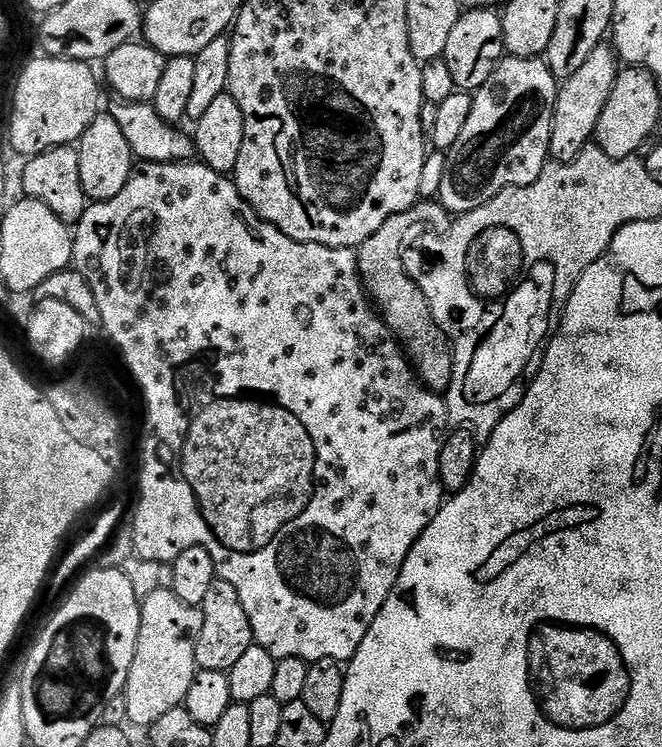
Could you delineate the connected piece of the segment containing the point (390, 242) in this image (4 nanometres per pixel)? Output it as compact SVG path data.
M418 202L408 212L386 218L381 228L374 230L374 234L370 234L370 238L366 238L366 242L362 242L356 252L360 280L364 283L369 301L406 353L420 383L429 392L437 394L444 394L452 381L452 350L438 322L434 322L428 300L416 281L409 278L402 253L405 251L404 239L411 234L412 227L419 220L441 215L441 212L439 203Z

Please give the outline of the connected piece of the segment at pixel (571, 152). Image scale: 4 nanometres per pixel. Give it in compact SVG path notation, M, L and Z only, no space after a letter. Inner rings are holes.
M603 43L594 50L594 54L590 54L590 58L586 58L586 62L582 62L578 74L559 85L550 134L550 156L555 163L569 164L595 137L598 118L602 118L610 90L614 90L617 71L617 55L607 43Z

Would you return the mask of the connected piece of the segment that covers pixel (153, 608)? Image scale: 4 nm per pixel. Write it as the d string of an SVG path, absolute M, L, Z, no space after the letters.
M164 586L157 592L143 597L140 606L140 629L134 662L130 666L128 685L123 698L128 711L127 723L137 724L144 730L151 729L162 714L181 707L197 674L196 639L202 630L202 614L199 608L182 602L172 593L171 587Z

